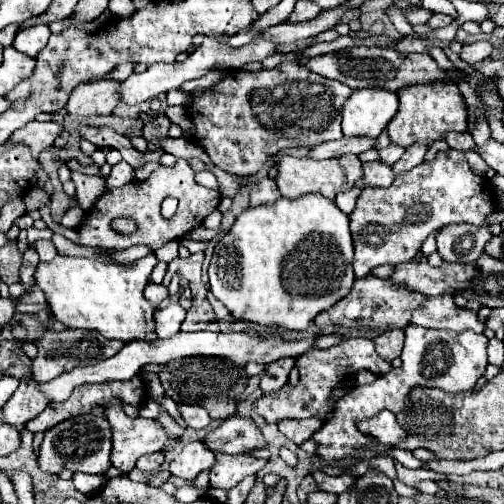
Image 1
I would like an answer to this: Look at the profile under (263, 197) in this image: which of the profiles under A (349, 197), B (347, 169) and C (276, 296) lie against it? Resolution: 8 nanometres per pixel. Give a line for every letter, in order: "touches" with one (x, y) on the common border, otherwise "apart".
A: apart
B: touches (278, 188)
C: touches (266, 204)

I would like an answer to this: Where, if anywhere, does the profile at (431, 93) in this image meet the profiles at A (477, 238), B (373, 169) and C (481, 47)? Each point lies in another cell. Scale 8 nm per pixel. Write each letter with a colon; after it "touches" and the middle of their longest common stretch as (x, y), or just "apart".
A: apart
B: apart
C: apart

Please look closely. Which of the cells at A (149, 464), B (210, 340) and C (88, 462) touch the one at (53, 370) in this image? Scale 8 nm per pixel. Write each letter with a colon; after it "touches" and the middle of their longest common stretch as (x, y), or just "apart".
A: apart
B: touches (83, 366)
C: apart

